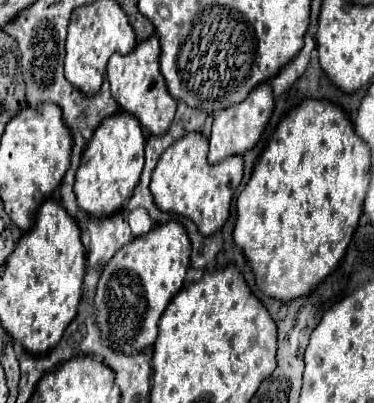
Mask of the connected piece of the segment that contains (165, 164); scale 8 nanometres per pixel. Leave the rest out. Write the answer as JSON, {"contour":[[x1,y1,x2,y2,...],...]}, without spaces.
{"contour":[[191,132,173,142,159,158,151,174,151,194,155,204,163,212,175,212,191,218,201,234,213,234,221,230,229,218,231,200,243,178,243,156,227,158,219,164,207,162,209,140,201,132]]}

